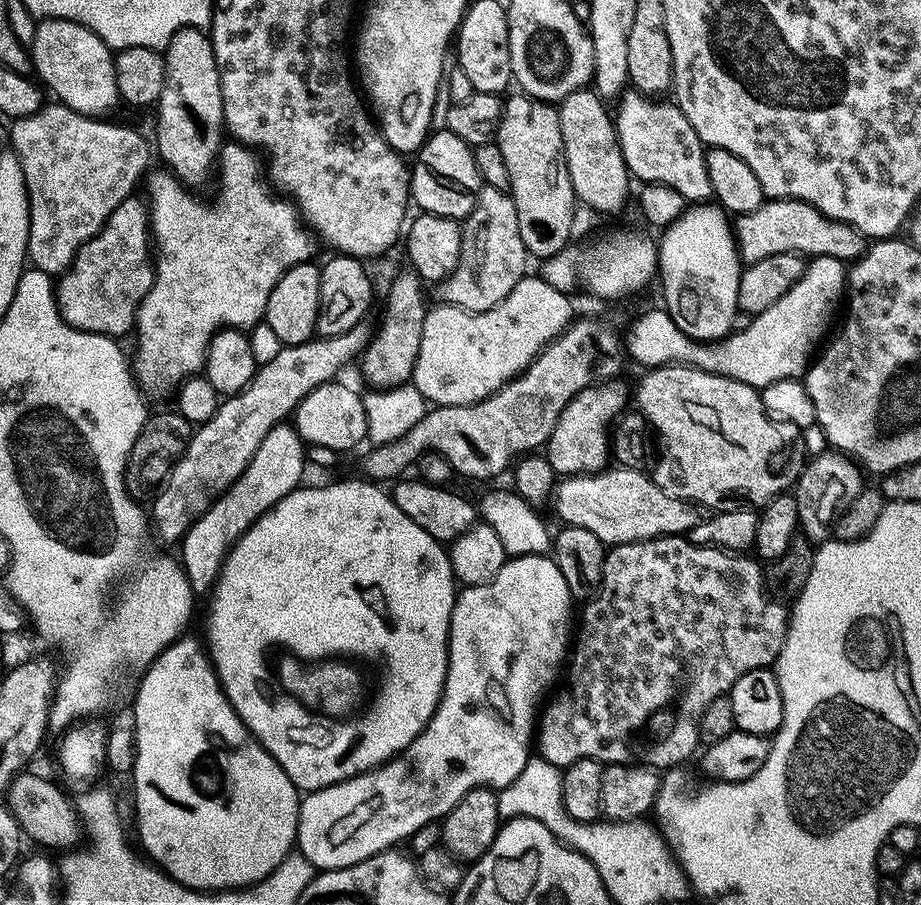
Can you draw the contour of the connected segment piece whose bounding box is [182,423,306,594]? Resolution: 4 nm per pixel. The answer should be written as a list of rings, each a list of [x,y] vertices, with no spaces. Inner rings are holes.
[[[281,423],[270,430],[245,473],[211,505],[207,513],[193,523],[183,537],[182,563],[188,574],[188,581],[192,583],[193,593],[208,594],[213,591],[220,578],[220,571],[224,569],[224,562],[228,559],[228,553],[235,548],[236,543],[269,510],[281,504],[290,493],[297,491],[305,483],[304,466],[306,467],[306,445],[295,427]]]

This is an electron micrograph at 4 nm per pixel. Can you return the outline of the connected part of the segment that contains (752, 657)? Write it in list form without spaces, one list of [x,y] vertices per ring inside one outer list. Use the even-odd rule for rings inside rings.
[[[662,536],[658,540],[643,540],[637,544],[613,547],[604,558],[604,577],[600,583],[600,591],[585,607],[589,608],[584,612],[584,625],[580,628],[580,637],[577,640],[575,637],[574,640],[570,667],[563,681],[564,689],[560,693],[557,691],[556,701],[543,709],[542,719],[538,724],[539,755],[561,770],[567,770],[583,760],[597,760],[605,766],[639,765],[641,768],[655,770],[676,768],[679,764],[686,763],[695,754],[696,747],[702,744],[704,715],[710,710],[713,702],[725,699],[738,682],[738,678],[742,678],[742,674],[750,674],[759,668],[771,669],[776,664],[784,643],[787,642],[789,629],[790,608],[788,604],[784,604],[787,603],[774,598],[768,591],[765,565],[751,555],[737,554],[723,548],[703,548],[682,536]]]

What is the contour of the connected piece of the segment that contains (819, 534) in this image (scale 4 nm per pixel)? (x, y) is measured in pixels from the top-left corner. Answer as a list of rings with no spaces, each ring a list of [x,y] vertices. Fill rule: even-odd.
[[[829,450],[820,456],[811,457],[804,465],[804,472],[796,482],[794,495],[798,502],[798,518],[800,519],[800,532],[803,539],[809,540],[814,546],[821,546],[831,541],[834,536],[836,523],[850,510],[854,501],[866,490],[865,473],[855,459],[849,458],[842,452]]]

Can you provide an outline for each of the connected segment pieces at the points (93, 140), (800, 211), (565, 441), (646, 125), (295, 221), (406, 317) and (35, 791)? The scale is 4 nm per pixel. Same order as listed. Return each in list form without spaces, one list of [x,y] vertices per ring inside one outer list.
[[[52,102],[28,119],[13,121],[11,130],[8,130],[9,141],[20,160],[24,181],[27,182],[31,206],[29,259],[37,271],[50,277],[58,278],[71,269],[82,246],[100,235],[114,210],[120,208],[124,200],[131,199],[138,182],[141,183],[149,171],[151,143],[148,144],[132,128],[108,122],[78,114],[58,102]]]
[[[765,202],[757,212],[735,217],[736,246],[745,265],[757,264],[778,254],[805,258],[838,258],[855,262],[868,251],[869,241],[856,228],[826,218],[817,208],[799,202]]]
[[[617,378],[609,380],[606,384],[593,383],[592,387],[582,390],[570,406],[562,414],[554,434],[548,440],[546,445],[546,455],[550,466],[555,470],[557,477],[571,478],[574,476],[587,476],[597,472],[603,472],[609,467],[609,462],[613,459],[613,431],[614,425],[629,411],[628,400],[630,404],[630,388],[623,384],[623,379]]]
[[[635,90],[625,91],[619,97],[620,113],[615,113],[614,123],[628,171],[645,185],[673,188],[687,202],[703,205],[714,196],[708,173],[706,145],[700,141],[681,108],[672,102],[660,103],[664,102],[657,102]]]
[[[235,142],[229,143],[227,147],[223,149],[222,152],[222,163],[219,165],[218,168],[218,176],[220,172],[220,201],[217,202],[217,204],[203,204],[200,200],[195,200],[194,197],[191,196],[189,189],[185,187],[181,181],[177,180],[175,176],[172,175],[171,171],[163,170],[164,172],[156,172],[153,171],[151,175],[147,177],[146,185],[148,184],[148,192],[150,195],[152,195],[152,200],[150,199],[150,231],[154,237],[154,248],[155,251],[158,253],[158,259],[155,261],[156,265],[156,281],[154,282],[154,286],[150,290],[150,294],[145,298],[145,300],[142,302],[142,306],[140,307],[140,314],[136,317],[136,326],[135,331],[137,333],[140,332],[140,345],[136,348],[136,360],[134,356],[134,375],[138,381],[139,387],[143,389],[145,393],[151,394],[153,392],[156,396],[164,396],[167,394],[167,392],[175,393],[177,389],[181,387],[187,381],[189,378],[196,378],[201,375],[205,371],[206,365],[208,363],[208,347],[210,346],[210,342],[212,339],[216,337],[216,335],[219,334],[222,330],[252,330],[254,327],[261,323],[267,317],[268,315],[268,303],[270,302],[270,294],[274,294],[274,286],[278,286],[278,282],[281,280],[283,276],[288,272],[289,268],[296,268],[300,264],[306,264],[309,263],[313,259],[312,257],[312,240],[314,241],[314,236],[311,231],[306,227],[299,211],[287,199],[284,198],[277,198],[273,193],[270,191],[269,185],[265,183],[263,184],[262,181],[260,181],[260,164],[258,161],[256,161],[257,153],[253,151],[253,149],[243,145],[238,144]]]
[[[406,270],[392,280],[388,288],[388,313],[378,324],[378,331],[372,337],[367,352],[362,356],[364,380],[372,390],[400,388],[415,377],[418,354],[422,350],[422,334],[430,311],[428,296],[424,293],[426,281],[417,272]]]
[[[31,772],[21,773],[12,784],[7,797],[7,807],[9,811],[14,813],[16,821],[19,822],[20,828],[23,830],[25,837],[36,843],[50,848],[52,850],[62,850],[61,852],[68,852],[75,849],[80,840],[83,841],[83,821],[80,819],[79,809],[68,800],[67,796],[52,782]]]

